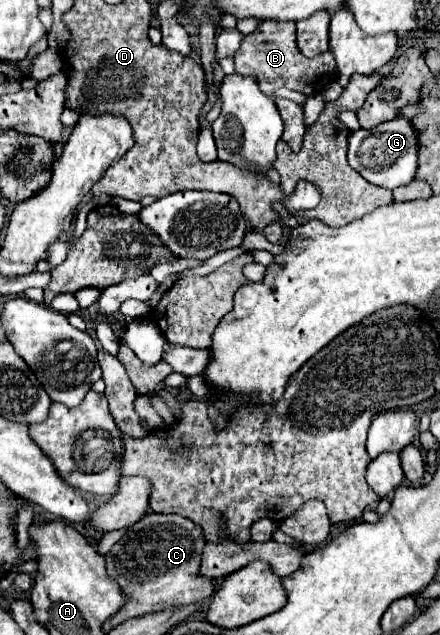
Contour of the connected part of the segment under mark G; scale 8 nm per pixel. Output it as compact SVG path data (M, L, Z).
M397 116L391 122L383 122L379 126L375 126L373 130L365 130L359 128L355 132L349 134L349 164L353 170L357 170L367 182L387 188L387 190L395 190L399 186L409 184L415 178L417 166L419 166L419 132L417 128L411 124L411 118L405 116Z

